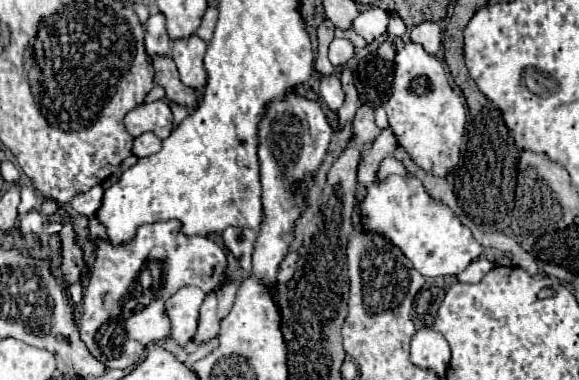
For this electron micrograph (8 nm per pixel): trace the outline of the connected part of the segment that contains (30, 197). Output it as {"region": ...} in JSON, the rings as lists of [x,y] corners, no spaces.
{"region":[[[23,186],[21,188],[21,204],[17,206],[19,208],[19,212],[29,212],[29,210],[33,210],[35,208],[35,202],[37,202],[37,196],[35,196],[35,190],[33,190],[33,186]]]}

